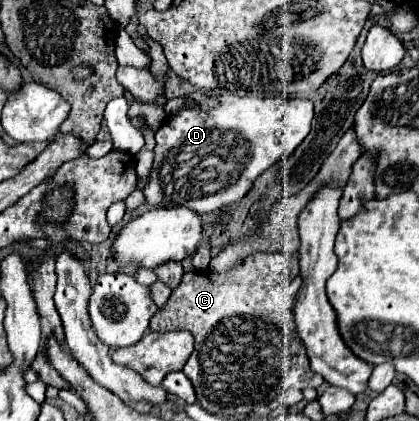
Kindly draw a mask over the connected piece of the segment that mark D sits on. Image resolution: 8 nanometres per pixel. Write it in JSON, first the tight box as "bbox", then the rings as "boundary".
{"bbox":[144,91,314,212],"boundary":[[[228,91],[220,96],[220,102],[220,108],[204,108],[204,104],[198,104],[194,110],[184,110],[160,126],[156,132],[156,158],[150,182],[144,188],[150,206],[186,206],[196,212],[212,212],[240,202],[262,172],[276,166],[284,156],[298,148],[308,136],[314,116],[314,106],[306,98],[263,97],[252,93],[241,97]]]}

